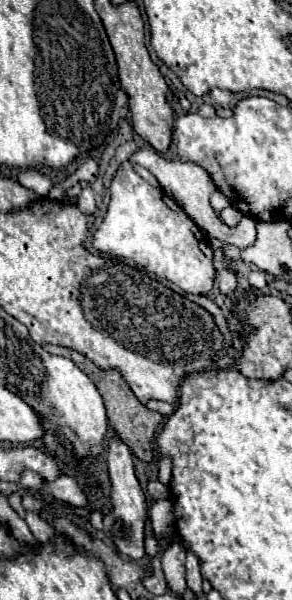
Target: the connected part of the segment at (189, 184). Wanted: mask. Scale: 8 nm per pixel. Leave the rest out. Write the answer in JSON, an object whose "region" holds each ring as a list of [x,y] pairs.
{"region":[[[142,148],[138,150],[136,154],[130,156],[130,160],[134,160],[136,164],[148,168],[162,184],[164,192],[174,198],[182,210],[196,222],[196,226],[208,236],[208,238],[222,238],[224,232],[226,232],[226,224],[218,218],[218,214],[212,210],[210,206],[210,196],[212,192],[216,190],[216,184],[212,182],[210,174],[200,166],[200,164],[194,164],[194,162],[180,162],[180,160],[166,160],[162,158],[156,150],[148,150],[148,148]]]}

